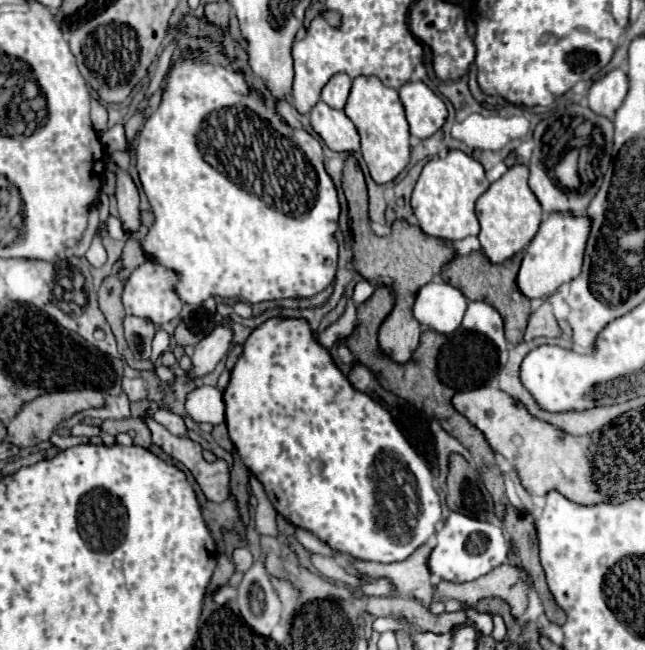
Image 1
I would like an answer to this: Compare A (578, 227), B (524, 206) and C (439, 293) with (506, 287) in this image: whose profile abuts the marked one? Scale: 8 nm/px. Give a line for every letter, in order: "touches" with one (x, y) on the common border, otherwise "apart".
A: touches (516, 279)
B: touches (498, 262)
C: touches (456, 287)

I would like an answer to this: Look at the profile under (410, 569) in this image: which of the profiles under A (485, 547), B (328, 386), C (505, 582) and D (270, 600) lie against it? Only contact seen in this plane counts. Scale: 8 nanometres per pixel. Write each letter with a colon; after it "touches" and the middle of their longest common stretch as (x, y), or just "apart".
A: touches (428, 564)
B: touches (395, 561)
C: touches (435, 589)
D: apart

